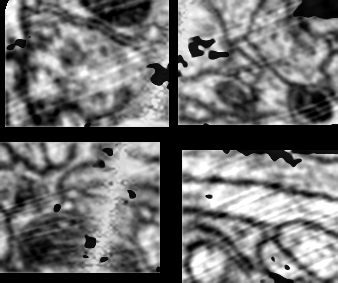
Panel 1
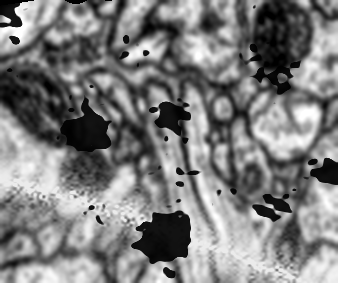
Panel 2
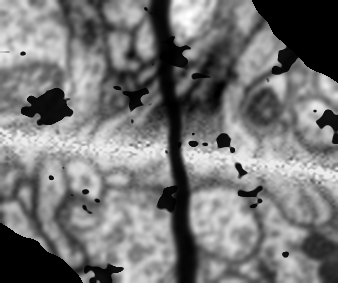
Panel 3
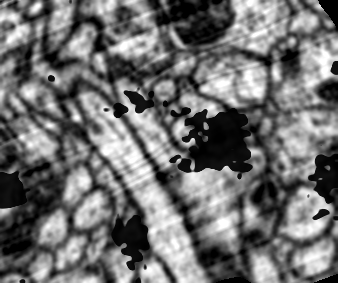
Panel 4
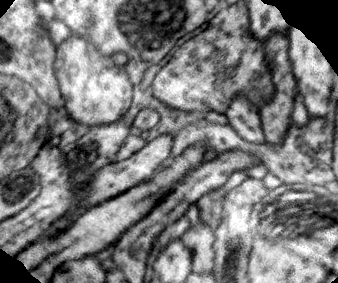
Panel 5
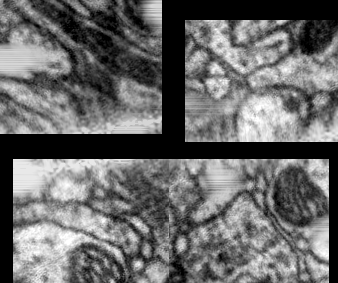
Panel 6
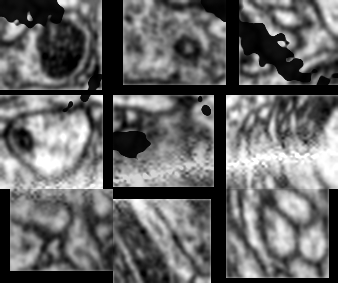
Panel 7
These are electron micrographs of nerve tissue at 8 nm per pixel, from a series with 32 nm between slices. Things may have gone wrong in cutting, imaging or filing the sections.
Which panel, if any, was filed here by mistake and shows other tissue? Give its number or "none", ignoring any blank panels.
none

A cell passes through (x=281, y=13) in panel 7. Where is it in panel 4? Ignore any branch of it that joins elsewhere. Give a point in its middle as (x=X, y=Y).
(x=38, y=6)

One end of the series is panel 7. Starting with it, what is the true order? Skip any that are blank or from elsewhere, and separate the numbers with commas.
7, 6, 3, 5, 1, 2, 4

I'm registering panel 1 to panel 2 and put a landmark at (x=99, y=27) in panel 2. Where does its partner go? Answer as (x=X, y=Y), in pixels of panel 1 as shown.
(x=17, y=166)

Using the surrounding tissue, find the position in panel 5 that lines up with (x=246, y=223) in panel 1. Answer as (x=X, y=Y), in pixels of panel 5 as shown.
(x=122, y=241)

